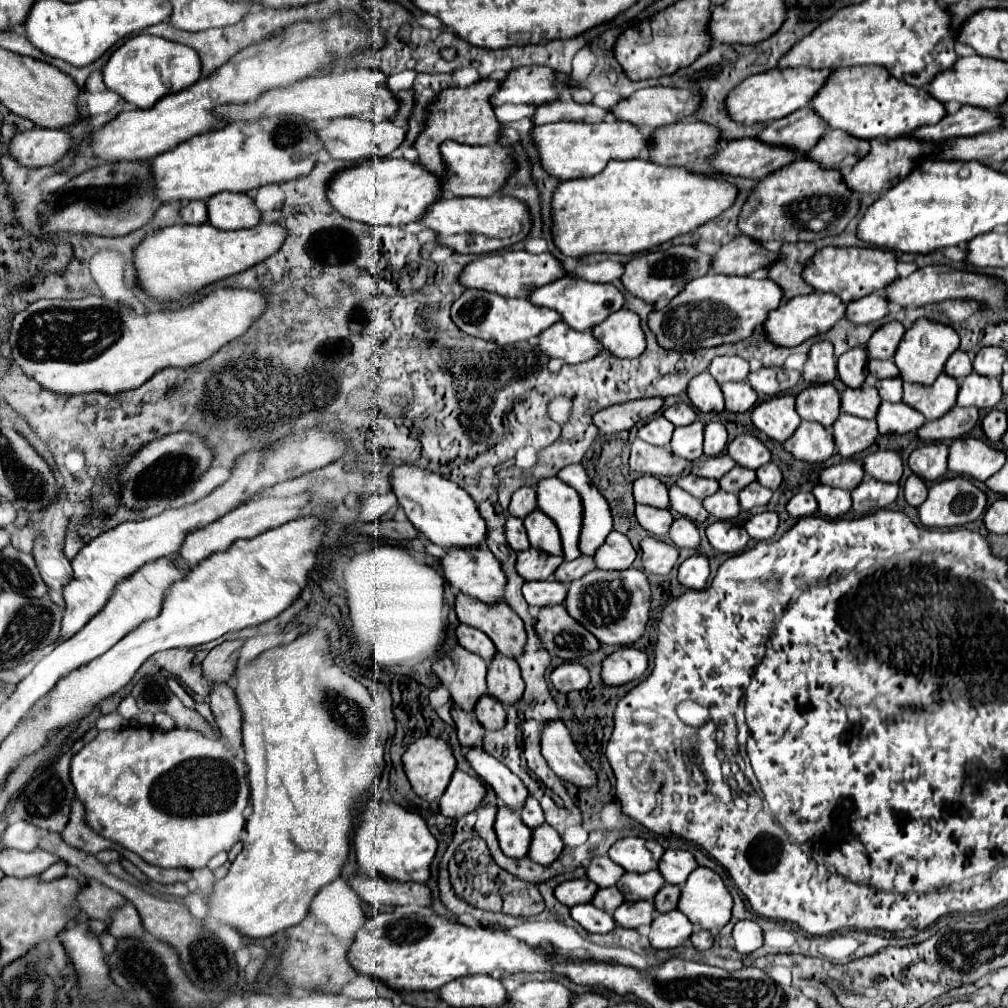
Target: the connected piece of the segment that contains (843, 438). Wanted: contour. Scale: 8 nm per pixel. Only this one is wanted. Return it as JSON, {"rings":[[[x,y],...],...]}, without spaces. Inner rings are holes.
{"rings":[[[841,414],[833,424],[833,436],[835,436],[839,454],[845,458],[851,458],[857,452],[863,452],[865,448],[869,448],[879,436],[879,430],[875,420],[863,420],[857,416]]]}

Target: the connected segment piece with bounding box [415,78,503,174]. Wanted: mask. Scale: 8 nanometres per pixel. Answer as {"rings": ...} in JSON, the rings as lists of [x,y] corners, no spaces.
{"rings":[[[483,78],[471,86],[465,88],[447,88],[439,94],[435,104],[431,106],[431,114],[427,120],[427,128],[421,132],[421,136],[415,142],[415,148],[419,152],[419,162],[435,174],[445,172],[445,160],[439,152],[439,146],[443,140],[451,138],[459,144],[469,144],[469,146],[483,146],[483,144],[493,144],[499,142],[501,136],[501,122],[497,120],[491,104],[491,96],[499,90],[499,80],[493,78]]]}

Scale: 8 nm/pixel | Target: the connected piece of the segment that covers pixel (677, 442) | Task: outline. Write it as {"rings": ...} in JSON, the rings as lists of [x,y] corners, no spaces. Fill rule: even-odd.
{"rings":[[[695,420],[689,426],[675,428],[675,434],[671,440],[673,454],[687,460],[697,460],[699,456],[703,456],[703,430],[705,426],[699,420]]]}

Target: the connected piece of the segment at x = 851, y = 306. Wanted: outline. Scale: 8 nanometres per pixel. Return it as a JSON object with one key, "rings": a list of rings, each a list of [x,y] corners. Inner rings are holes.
{"rings":[[[869,294],[861,300],[849,302],[845,318],[853,320],[853,324],[871,324],[883,320],[887,314],[889,314],[889,300],[881,294]]]}

